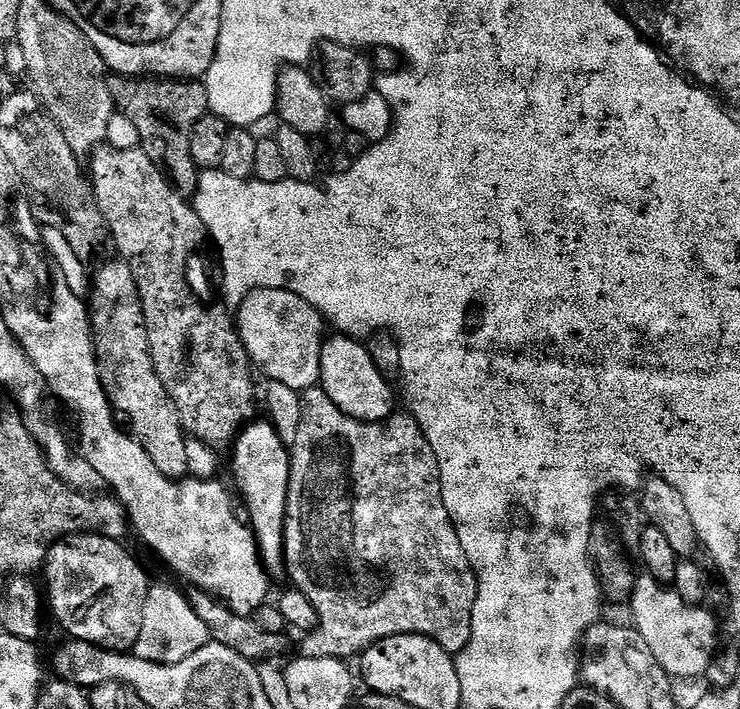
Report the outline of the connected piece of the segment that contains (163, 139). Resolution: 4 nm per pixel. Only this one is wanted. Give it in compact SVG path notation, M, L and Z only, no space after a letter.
M116 78L111 81L112 98L115 107L134 126L140 135L140 148L167 176L169 184L185 198L192 198L200 186L201 169L196 167L194 158L190 154L190 138L194 134L194 126L203 116L209 115L208 91L203 83L177 80L175 78Z

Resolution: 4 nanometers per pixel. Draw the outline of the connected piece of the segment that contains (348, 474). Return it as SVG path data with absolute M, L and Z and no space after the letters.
M317 386L314 388L305 388L302 393L304 409L302 410L302 422L298 426L298 438L290 445L290 482L288 483L288 501L286 502L286 522L284 523L284 563L286 565L287 575L292 575L295 591L306 594L306 598L310 598L310 606L314 606L314 610L320 619L318 630L307 633L304 645L298 650L300 656L306 658L353 658L359 657L372 644L377 644L379 640L385 640L391 636L401 636L402 634L414 634L415 636L425 636L434 642L438 642L438 646L442 646L442 650L450 653L457 653L463 650L470 642L470 634L472 633L472 615L474 614L474 602L476 601L476 575L470 566L470 558L466 558L466 550L462 550L462 542L456 533L456 525L453 524L450 514L446 510L446 502L442 498L442 478L438 470L438 458L434 454L434 450L430 446L430 442L426 442L426 434L422 434L422 430L418 426L418 422L411 414L393 414L387 420L374 420L365 422L363 420L355 420L347 416L342 410L338 410L338 406L334 406L334 402L330 402L330 398L324 392L324 389Z

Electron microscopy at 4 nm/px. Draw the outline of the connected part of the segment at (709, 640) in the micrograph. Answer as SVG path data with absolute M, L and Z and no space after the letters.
M640 574L636 578L631 608L631 623L636 632L642 634L642 642L650 646L650 654L654 654L658 666L662 666L669 677L679 681L678 679L692 680L695 676L706 676L707 668L713 664L717 655L716 620L707 612L707 607L687 604L671 587L659 584L650 575Z

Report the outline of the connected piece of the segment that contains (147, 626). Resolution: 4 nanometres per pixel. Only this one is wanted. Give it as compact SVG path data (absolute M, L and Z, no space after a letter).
M149 587L142 614L142 630L136 639L134 655L155 664L177 664L182 662L182 658L190 658L190 654L202 650L202 646L206 646L209 642L210 637L206 630L206 622L202 622L202 618L198 618L198 614L194 614L187 595L183 591L179 592L176 588Z

